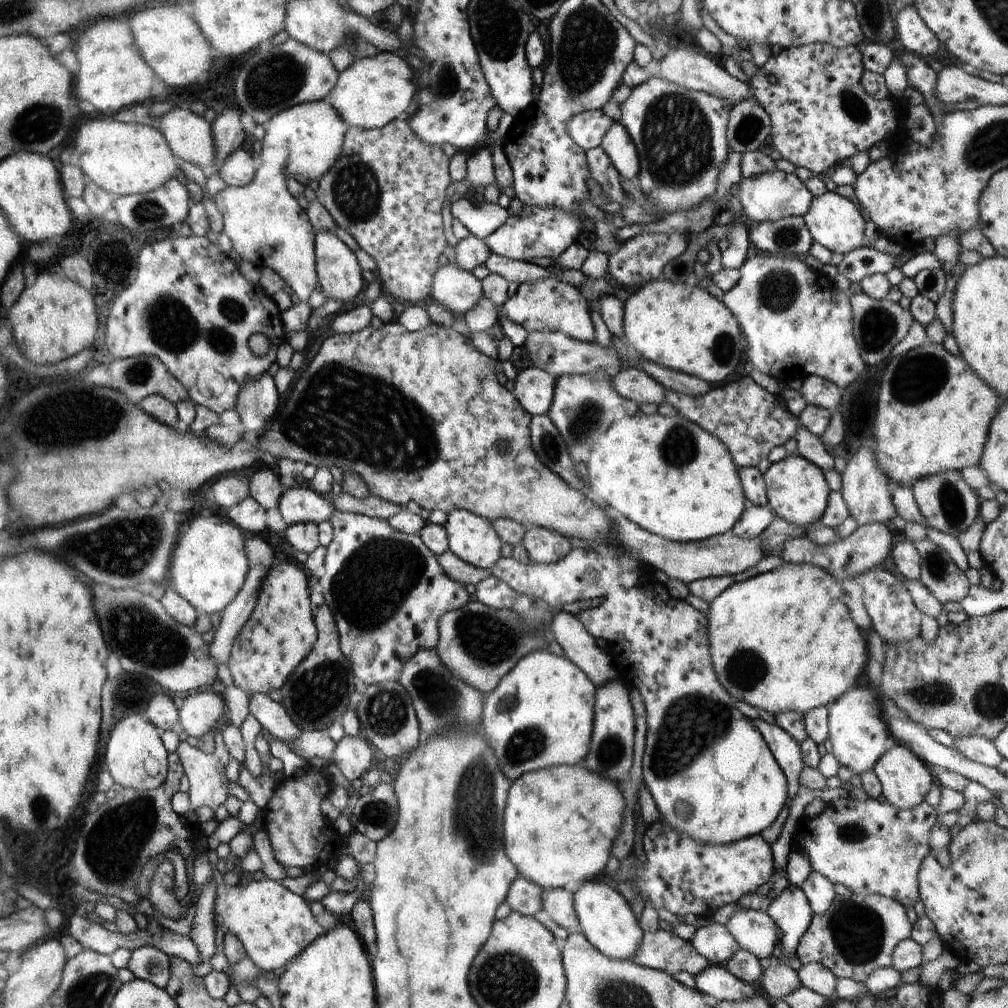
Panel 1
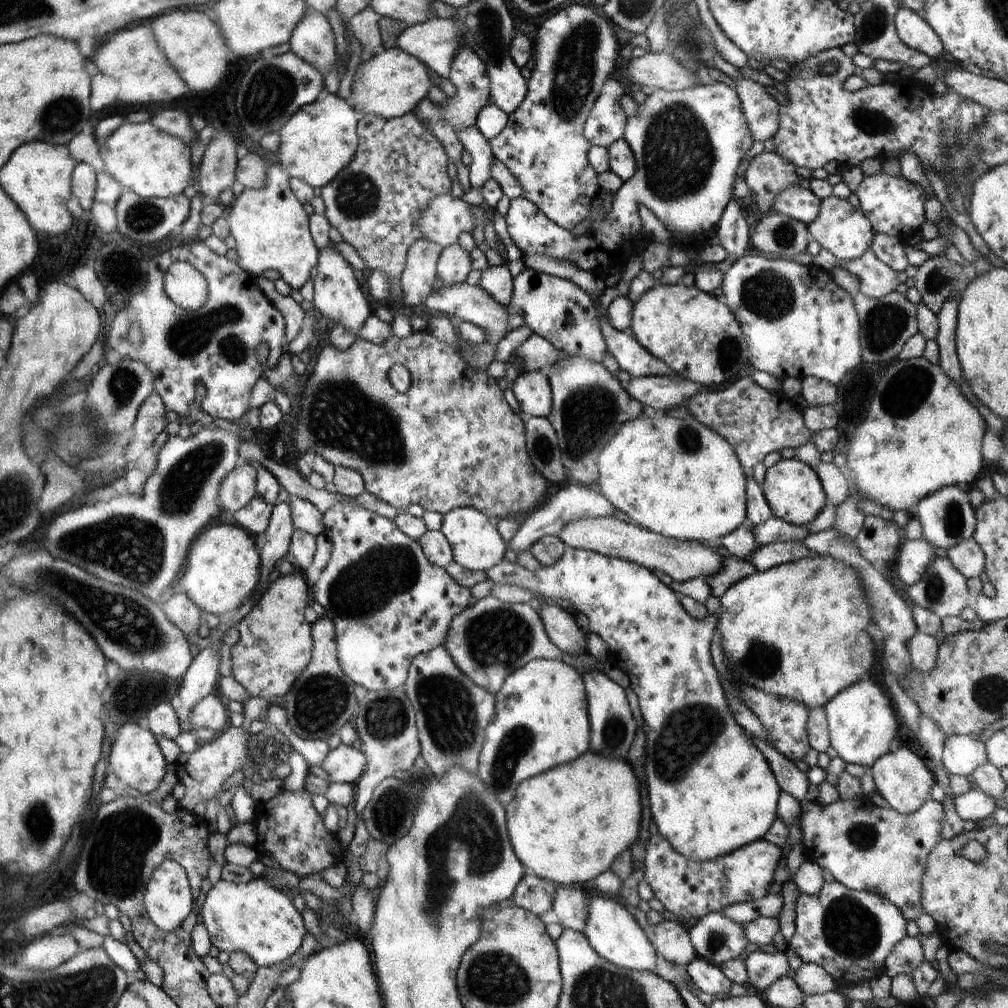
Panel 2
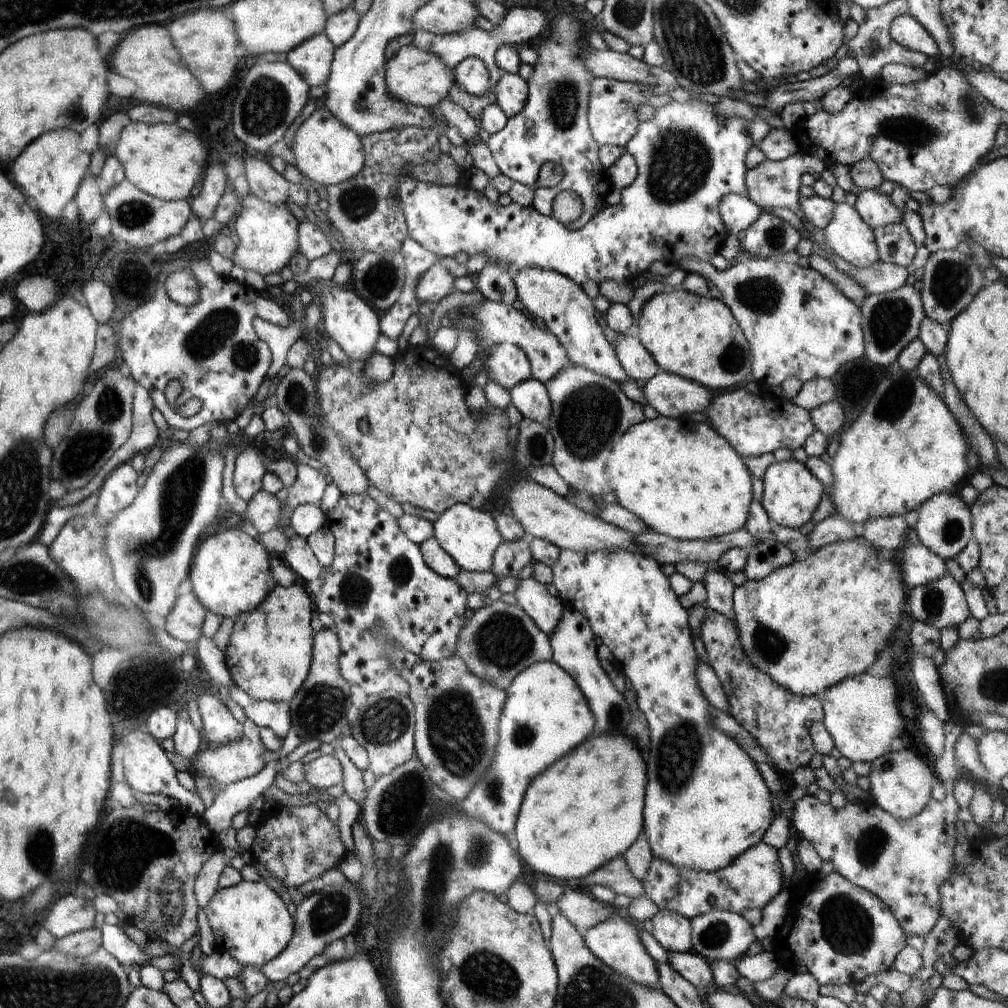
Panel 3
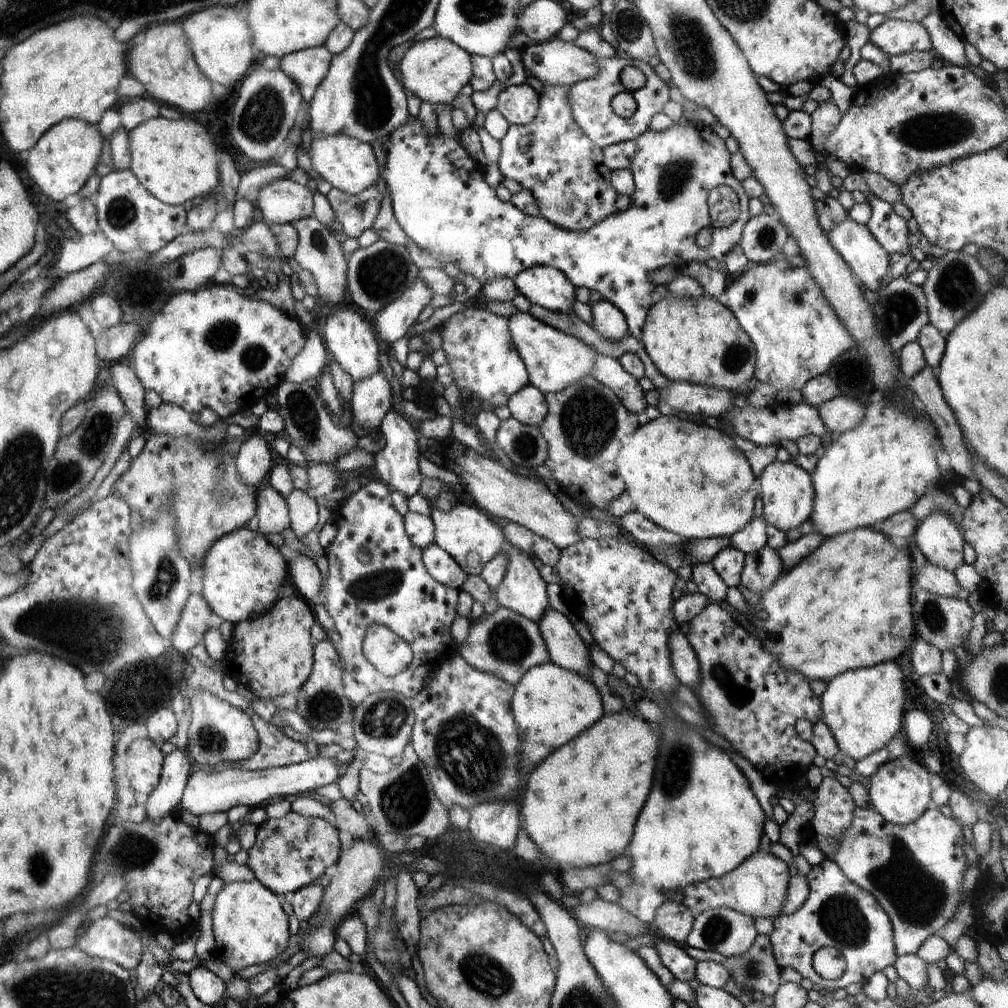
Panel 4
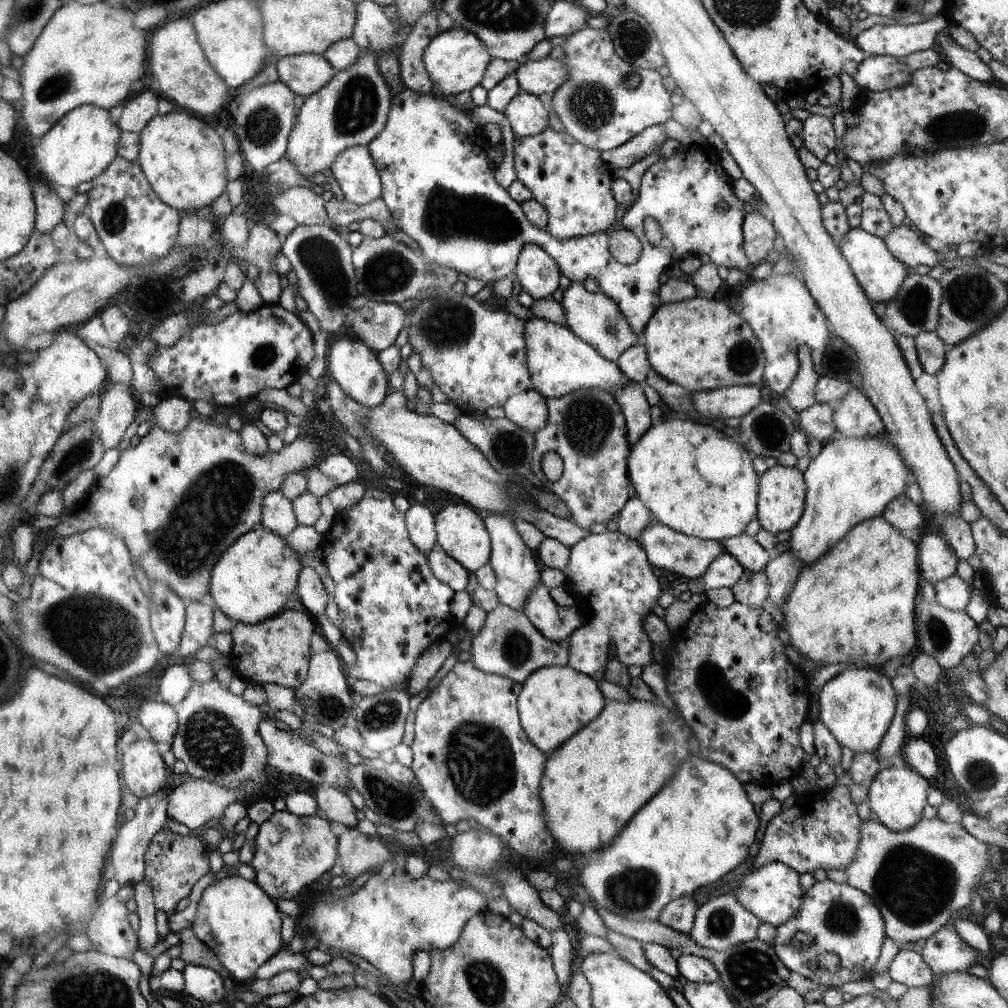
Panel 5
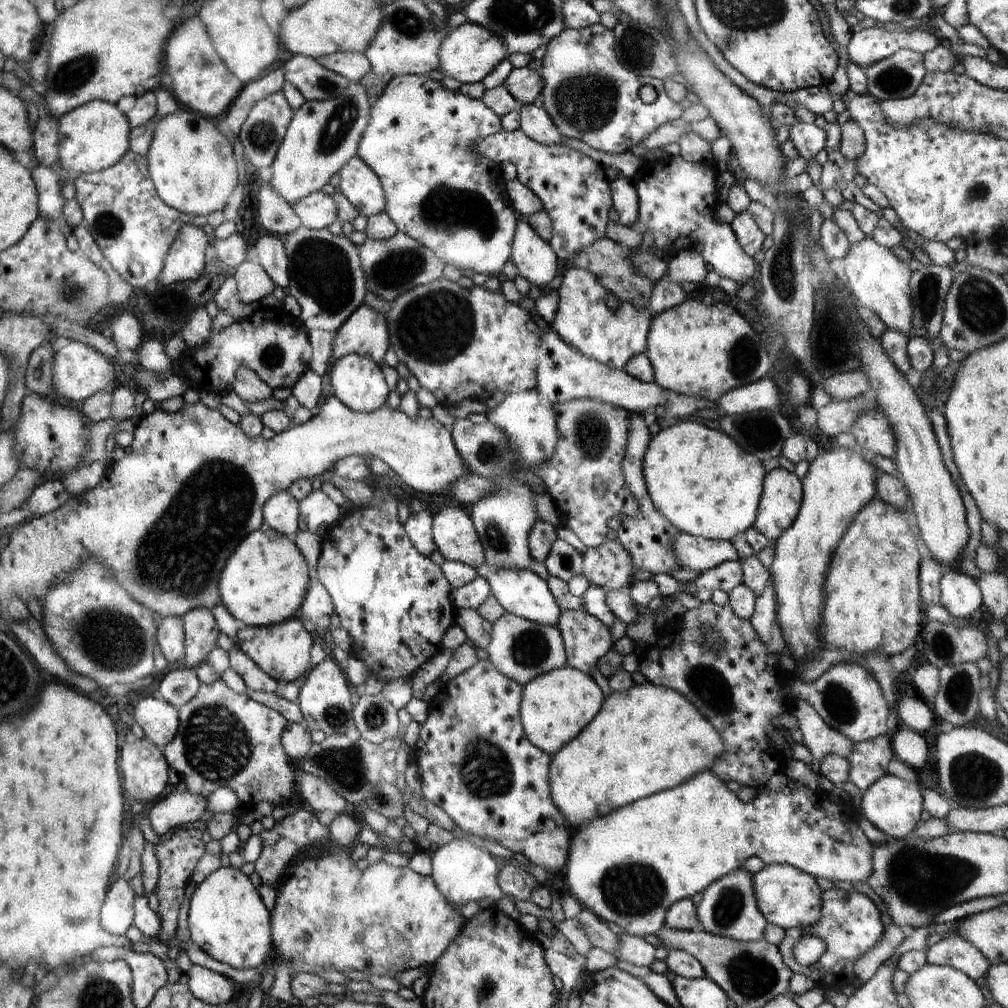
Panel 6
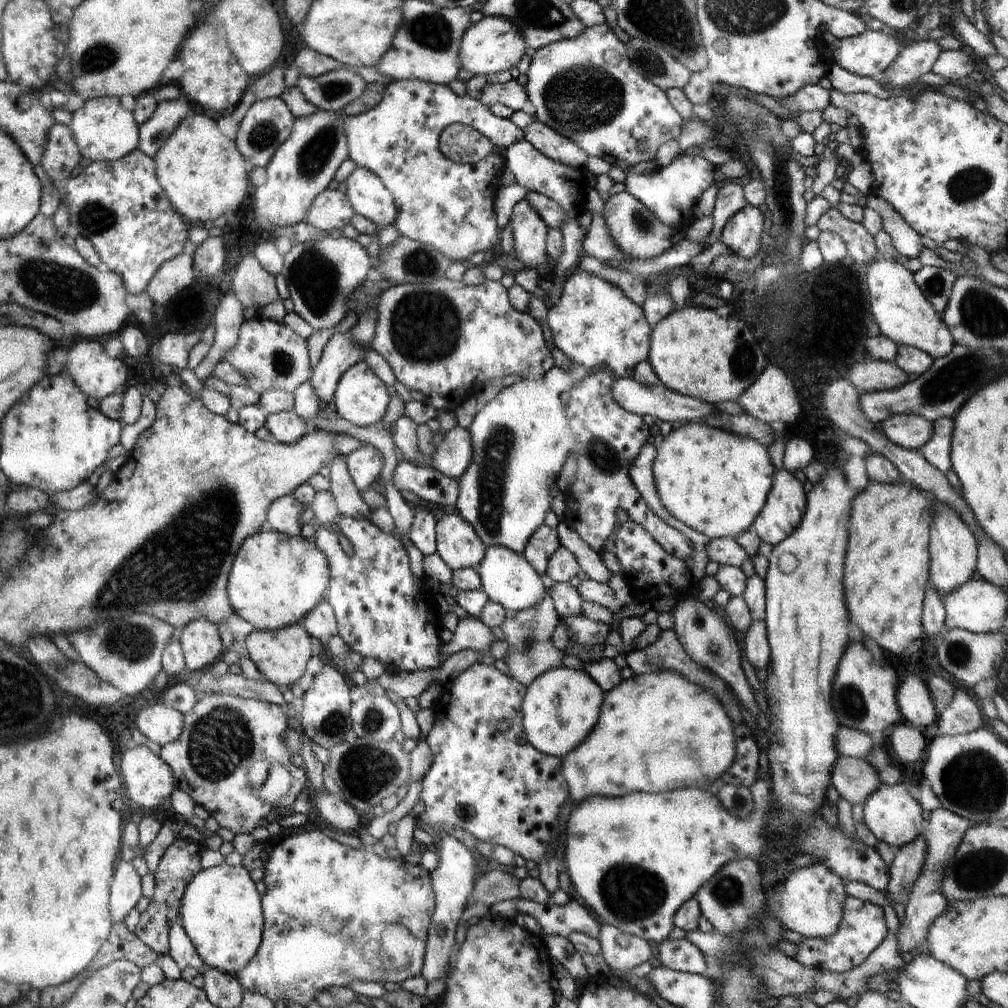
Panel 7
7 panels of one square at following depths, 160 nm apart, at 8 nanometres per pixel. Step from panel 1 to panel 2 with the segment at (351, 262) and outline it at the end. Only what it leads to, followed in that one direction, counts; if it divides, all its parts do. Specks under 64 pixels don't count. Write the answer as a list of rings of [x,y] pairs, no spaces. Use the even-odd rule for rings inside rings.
[[[330,244],[319,252],[316,277],[313,280],[315,310],[357,336],[364,323],[373,316],[373,308],[360,290],[361,284],[356,281],[352,266],[333,246],[334,244]]]

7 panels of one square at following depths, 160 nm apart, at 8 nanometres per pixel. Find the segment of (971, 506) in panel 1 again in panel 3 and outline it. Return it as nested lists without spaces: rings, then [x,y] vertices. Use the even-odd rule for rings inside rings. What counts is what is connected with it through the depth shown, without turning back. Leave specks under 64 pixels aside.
[[[953,489],[930,498],[920,506],[919,511],[918,523],[914,530],[922,545],[944,561],[954,559],[973,541],[969,506],[963,502],[959,493]]]

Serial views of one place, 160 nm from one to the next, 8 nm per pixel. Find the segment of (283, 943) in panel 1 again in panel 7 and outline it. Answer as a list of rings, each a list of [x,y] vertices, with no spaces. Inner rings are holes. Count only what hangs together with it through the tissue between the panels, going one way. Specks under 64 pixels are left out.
[[[224,862],[215,867],[202,869],[192,877],[180,901],[181,925],[204,964],[234,976],[254,958],[263,933],[263,912],[261,897],[256,890],[255,882],[244,867],[233,867]]]

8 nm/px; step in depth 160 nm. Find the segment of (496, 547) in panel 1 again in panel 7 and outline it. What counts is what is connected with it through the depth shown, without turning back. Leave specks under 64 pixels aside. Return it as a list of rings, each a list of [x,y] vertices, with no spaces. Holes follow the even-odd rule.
[[[446,514],[437,520],[436,525],[437,553],[448,568],[459,571],[463,568],[476,569],[485,555],[486,546],[476,534],[476,531],[459,514]]]

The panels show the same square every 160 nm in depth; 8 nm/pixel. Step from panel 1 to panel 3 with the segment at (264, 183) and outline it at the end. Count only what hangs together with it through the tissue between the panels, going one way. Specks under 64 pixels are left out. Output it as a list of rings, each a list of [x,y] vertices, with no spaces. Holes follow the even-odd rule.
[[[323,106],[298,128],[291,146],[300,173],[322,186],[337,185],[355,177],[365,163],[361,138],[339,120],[330,115]],[[252,194],[240,197],[240,201],[241,209],[231,223],[240,240],[233,258],[234,264],[244,270],[258,272],[262,276],[280,272],[289,263],[290,257],[298,252],[297,230],[300,223],[286,206],[277,207]]]

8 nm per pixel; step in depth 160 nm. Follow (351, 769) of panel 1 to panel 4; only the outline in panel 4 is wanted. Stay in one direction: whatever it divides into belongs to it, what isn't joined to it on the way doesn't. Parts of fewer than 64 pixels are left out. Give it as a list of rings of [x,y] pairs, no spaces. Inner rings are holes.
[[[317,756],[309,761],[296,763],[287,767],[270,767],[264,770],[251,771],[238,766],[228,766],[208,773],[198,771],[190,775],[183,795],[181,796],[181,812],[186,819],[194,821],[202,814],[227,813],[230,808],[245,804],[250,808],[265,805],[275,799],[287,798],[289,794],[310,792],[332,782],[341,782],[343,769],[332,760]]]

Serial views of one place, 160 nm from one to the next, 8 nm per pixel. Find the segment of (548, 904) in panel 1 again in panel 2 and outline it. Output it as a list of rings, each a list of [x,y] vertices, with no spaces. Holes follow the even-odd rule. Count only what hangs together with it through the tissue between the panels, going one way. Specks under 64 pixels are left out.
[[[557,886],[553,909],[559,918],[559,924],[564,929],[583,932],[587,919],[589,895],[573,887]]]

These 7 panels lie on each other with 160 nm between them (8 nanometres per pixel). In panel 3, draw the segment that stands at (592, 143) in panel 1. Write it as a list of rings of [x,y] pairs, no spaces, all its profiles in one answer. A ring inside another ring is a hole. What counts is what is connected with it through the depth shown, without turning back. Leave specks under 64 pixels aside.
[[[604,77],[594,78],[589,88],[587,119],[589,129],[594,140],[602,145],[614,145],[625,147],[630,139],[638,132],[641,120],[637,117],[637,111],[641,106],[648,105],[648,98],[654,86],[646,83],[626,82]]]

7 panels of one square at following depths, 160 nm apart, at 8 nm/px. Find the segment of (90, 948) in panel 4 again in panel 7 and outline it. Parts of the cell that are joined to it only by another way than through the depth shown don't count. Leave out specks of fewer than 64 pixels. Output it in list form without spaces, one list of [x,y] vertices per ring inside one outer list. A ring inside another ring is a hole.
[[[119,858],[116,864],[116,870],[114,870],[110,883],[109,907],[112,924],[124,921],[127,914],[143,896],[140,886],[141,876],[134,869],[131,861]]]

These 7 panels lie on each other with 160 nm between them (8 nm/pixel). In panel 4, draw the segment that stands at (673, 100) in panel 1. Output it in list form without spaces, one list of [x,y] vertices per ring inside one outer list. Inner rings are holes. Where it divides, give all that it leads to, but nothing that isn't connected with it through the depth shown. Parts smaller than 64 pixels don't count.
[[[413,113],[382,142],[385,164],[381,175],[389,189],[393,215],[407,238],[416,242],[438,262],[443,265],[452,262],[462,273],[475,276],[482,284],[499,278],[513,279],[519,272],[534,265],[557,268],[576,289],[584,286],[590,291],[596,290],[604,299],[612,302],[624,315],[629,334],[639,341],[648,311],[653,305],[652,291],[655,285],[648,274],[664,266],[677,269],[710,259],[724,265],[724,256],[732,250],[732,246],[739,244],[744,225],[750,218],[748,202],[751,198],[742,183],[732,175],[729,163],[731,154],[724,141],[701,121],[691,121],[685,126],[673,122],[664,132],[648,130],[635,139],[637,153],[629,166],[635,182],[635,191],[630,196],[632,205],[626,211],[611,214],[584,232],[558,228],[542,216],[520,212],[511,201],[503,202],[495,189],[486,183],[485,166],[477,163],[465,151],[459,134],[448,137],[443,135],[440,128],[438,130],[429,133],[418,118],[415,120]],[[720,185],[732,188],[741,204],[738,220],[727,227],[715,227],[712,224],[706,201],[709,192]]]

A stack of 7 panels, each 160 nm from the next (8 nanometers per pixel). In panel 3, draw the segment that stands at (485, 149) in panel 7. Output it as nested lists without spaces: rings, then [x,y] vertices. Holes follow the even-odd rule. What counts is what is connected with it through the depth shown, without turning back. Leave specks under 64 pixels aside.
[[[566,14],[550,22],[550,27],[548,36],[551,36],[548,39],[542,37],[534,44],[539,58],[533,66],[531,78],[527,80],[529,95],[524,110],[509,118],[506,126],[499,133],[494,133],[486,144],[501,174],[533,190],[531,205],[543,215],[552,217],[552,203],[559,192],[576,192],[583,202],[582,214],[566,226],[577,231],[592,220],[602,210],[600,208],[607,206],[605,198],[612,184],[599,161],[601,146],[594,140],[587,119],[589,88],[595,77],[579,59],[581,50],[587,47],[586,27],[580,28],[580,24]],[[548,162],[560,164],[564,176],[558,185],[540,188],[536,186],[538,171]]]

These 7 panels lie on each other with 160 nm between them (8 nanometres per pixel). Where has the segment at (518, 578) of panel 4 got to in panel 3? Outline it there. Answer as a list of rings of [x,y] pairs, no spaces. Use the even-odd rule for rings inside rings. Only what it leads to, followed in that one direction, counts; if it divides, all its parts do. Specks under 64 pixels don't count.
[[[533,577],[518,579],[518,586],[513,594],[517,606],[532,618],[536,626],[544,634],[552,634],[565,608],[561,599],[552,596],[546,586]]]

